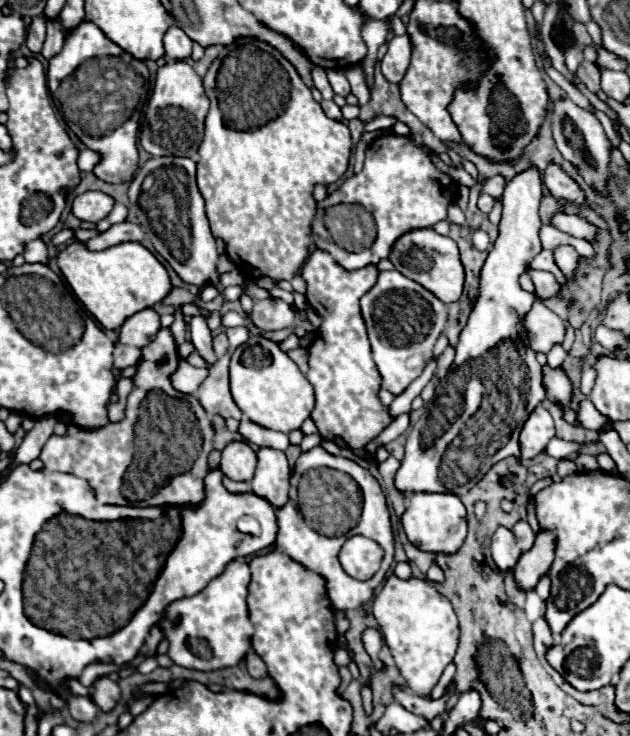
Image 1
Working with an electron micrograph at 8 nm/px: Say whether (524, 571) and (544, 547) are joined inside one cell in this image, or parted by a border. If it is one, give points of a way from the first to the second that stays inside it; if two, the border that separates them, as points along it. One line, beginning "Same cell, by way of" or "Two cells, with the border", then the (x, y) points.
Same cell, by way of (538, 561)

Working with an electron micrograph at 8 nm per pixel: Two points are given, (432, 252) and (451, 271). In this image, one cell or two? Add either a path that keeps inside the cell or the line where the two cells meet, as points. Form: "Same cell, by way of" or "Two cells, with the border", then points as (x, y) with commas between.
Same cell, by way of (441, 265)

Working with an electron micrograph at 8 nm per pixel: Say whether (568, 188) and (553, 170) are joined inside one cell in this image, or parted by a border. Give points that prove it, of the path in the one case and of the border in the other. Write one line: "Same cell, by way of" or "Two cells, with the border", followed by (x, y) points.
Same cell, by way of (558, 188)

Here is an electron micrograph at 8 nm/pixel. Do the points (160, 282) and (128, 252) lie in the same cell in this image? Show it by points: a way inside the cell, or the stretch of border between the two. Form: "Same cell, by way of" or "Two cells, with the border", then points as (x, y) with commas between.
Same cell, by way of (138, 268)

